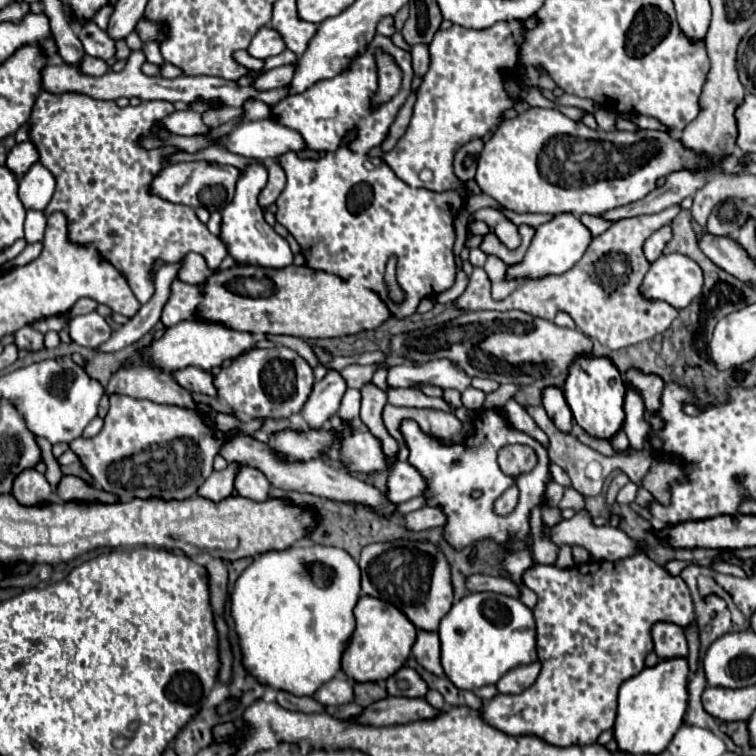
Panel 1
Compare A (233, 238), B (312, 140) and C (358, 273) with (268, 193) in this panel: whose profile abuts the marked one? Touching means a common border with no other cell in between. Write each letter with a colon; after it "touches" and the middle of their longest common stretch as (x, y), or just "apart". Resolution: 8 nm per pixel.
A: touches (263, 187)
B: apart
C: touches (285, 178)

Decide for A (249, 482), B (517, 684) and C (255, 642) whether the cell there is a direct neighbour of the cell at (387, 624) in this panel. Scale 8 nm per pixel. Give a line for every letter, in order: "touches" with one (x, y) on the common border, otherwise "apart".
A: apart
B: apart
C: touches (352, 632)

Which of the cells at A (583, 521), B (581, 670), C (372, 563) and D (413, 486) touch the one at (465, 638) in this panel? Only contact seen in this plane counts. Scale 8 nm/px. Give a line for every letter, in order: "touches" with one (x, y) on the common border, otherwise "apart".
A: apart
B: touches (535, 634)
C: touches (444, 616)
D: apart

